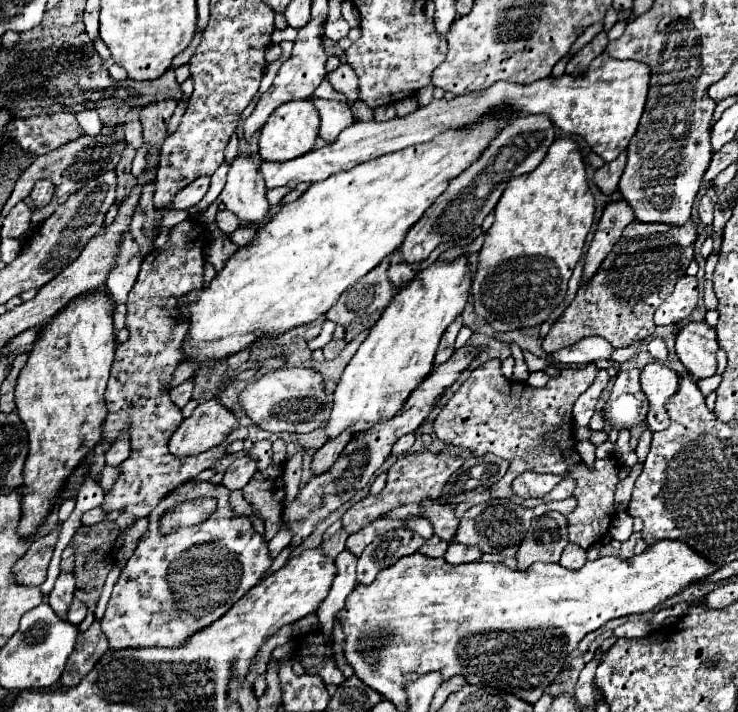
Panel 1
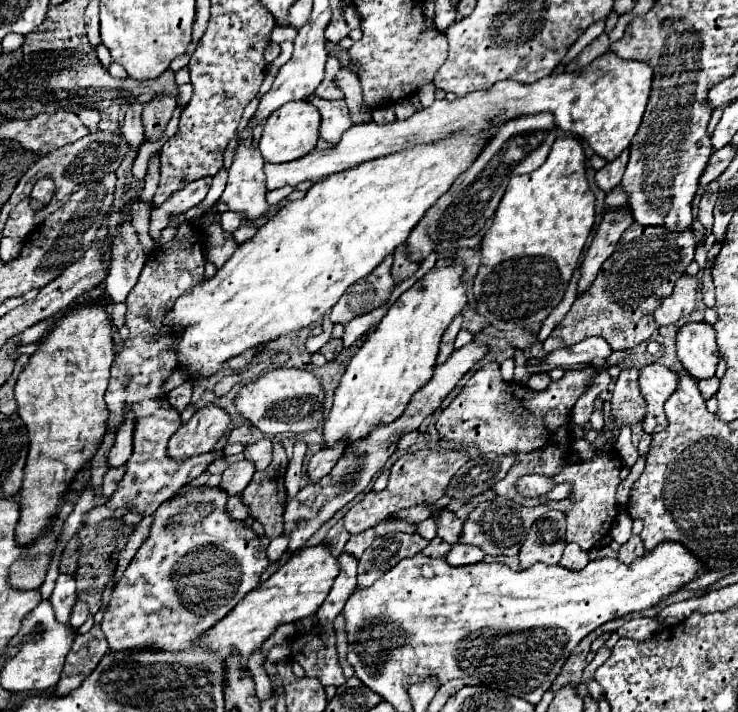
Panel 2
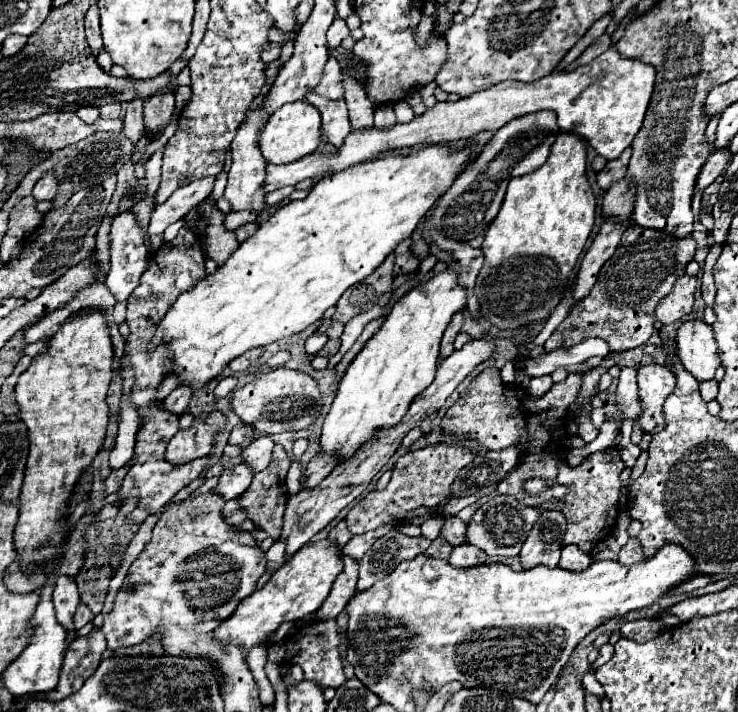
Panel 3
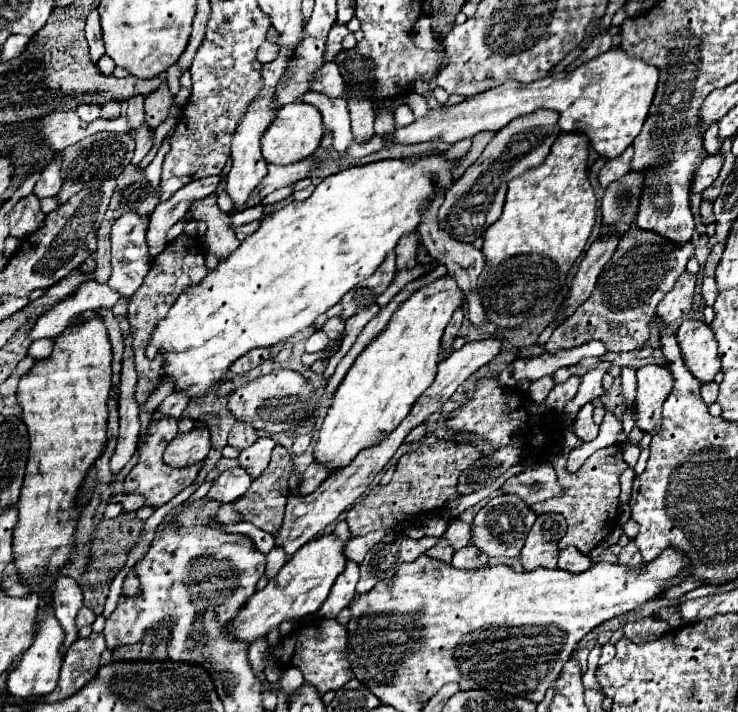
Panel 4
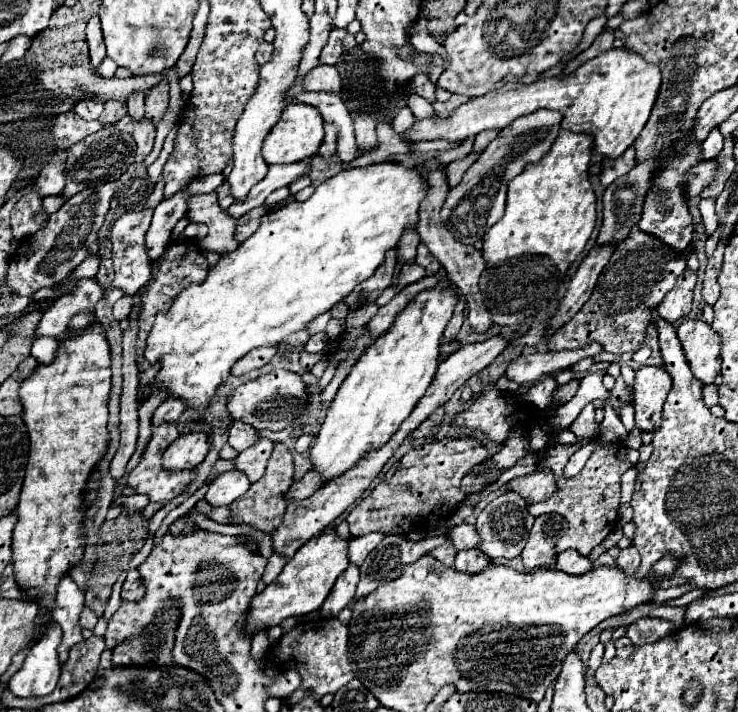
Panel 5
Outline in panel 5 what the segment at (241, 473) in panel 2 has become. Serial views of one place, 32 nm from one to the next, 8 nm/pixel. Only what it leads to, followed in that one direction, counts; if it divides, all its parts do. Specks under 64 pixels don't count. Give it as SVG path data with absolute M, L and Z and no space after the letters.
M228 470L220 474L208 488L206 502L212 506L228 506L250 488L250 480L240 470Z

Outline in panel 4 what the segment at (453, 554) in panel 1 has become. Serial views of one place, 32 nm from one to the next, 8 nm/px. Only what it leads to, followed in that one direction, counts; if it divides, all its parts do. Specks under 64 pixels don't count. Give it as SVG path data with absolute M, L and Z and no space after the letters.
M476 546L460 548L452 556L452 566L460 570L476 570L486 564L488 564L488 556L484 556L484 552L480 552Z

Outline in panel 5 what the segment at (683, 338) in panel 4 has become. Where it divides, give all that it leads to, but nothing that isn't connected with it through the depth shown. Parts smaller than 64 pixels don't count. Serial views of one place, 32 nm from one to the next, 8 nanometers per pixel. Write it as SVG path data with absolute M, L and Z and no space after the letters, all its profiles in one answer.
M684 320L678 326L678 338L694 376L702 384L712 384L722 364L718 334L702 320Z

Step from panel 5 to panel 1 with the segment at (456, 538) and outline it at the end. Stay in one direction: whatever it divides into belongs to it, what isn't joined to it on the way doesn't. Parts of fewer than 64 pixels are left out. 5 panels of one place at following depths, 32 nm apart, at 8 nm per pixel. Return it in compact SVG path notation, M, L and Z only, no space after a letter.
M422 500L420 510L422 510L424 518L432 524L434 534L438 534L442 540L450 542L456 532L456 526L458 526L458 518L454 516L452 506L440 504L438 500Z

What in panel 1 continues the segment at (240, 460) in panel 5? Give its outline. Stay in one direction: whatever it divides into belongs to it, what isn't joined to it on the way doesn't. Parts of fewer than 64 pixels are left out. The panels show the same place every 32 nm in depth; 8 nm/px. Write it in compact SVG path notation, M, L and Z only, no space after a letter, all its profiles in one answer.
M258 442L258 444L254 444L254 448L250 450L250 454L252 454L254 458L258 458L258 472L260 472L260 470L266 470L268 464L272 462L272 448L268 446L268 442Z

